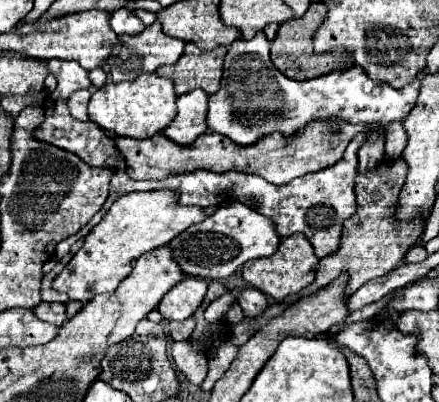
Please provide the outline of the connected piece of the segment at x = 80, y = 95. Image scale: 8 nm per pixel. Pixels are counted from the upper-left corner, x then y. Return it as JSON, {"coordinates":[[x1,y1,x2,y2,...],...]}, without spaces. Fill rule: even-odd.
{"coordinates":[[80,89,80,91,72,93,72,95,70,95,70,99,68,99,70,115,72,115,74,119,86,121,86,119,88,119,88,113,86,113,88,101,90,101,90,91,88,91,88,89]]}

